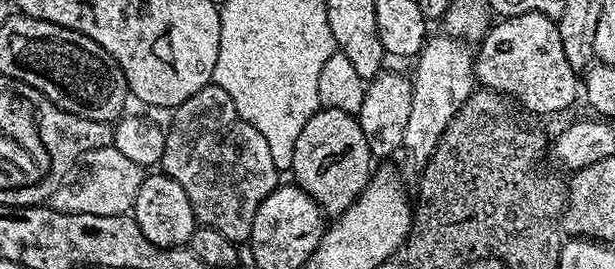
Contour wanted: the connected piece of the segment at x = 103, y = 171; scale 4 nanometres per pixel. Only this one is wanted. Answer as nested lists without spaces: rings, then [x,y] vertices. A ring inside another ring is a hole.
[[[114,146],[96,148],[81,156],[75,175],[68,182],[58,186],[47,204],[48,207],[63,214],[124,216],[132,213],[133,203],[139,194],[139,186],[143,186],[146,175],[144,167],[131,162],[130,158],[121,154]]]

